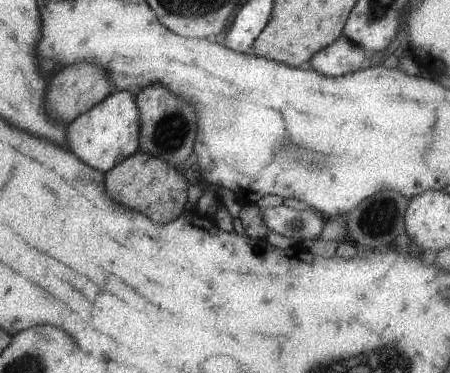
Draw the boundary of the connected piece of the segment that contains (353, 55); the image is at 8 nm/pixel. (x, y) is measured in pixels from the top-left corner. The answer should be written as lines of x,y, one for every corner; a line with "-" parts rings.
338,36
325,48
316,51
308,60
308,65
320,75
344,75
364,67
367,58
366,51
358,44

